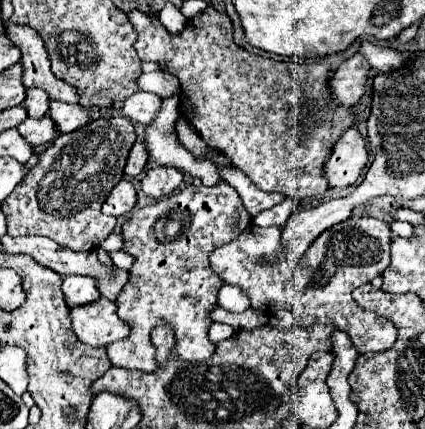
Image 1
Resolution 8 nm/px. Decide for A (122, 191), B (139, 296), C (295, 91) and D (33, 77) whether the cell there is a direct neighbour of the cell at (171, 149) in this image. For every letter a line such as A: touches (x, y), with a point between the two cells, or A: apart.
A: apart
B: touches (213, 185)
C: touches (178, 105)
D: apart

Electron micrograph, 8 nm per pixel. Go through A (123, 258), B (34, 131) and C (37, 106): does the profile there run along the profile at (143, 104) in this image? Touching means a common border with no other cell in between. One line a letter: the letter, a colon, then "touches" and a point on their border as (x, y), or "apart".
A: apart
B: apart
C: apart

